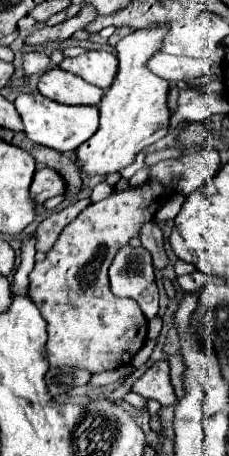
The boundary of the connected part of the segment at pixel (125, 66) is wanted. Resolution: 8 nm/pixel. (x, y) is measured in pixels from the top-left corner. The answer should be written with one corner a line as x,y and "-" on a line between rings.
147,25
145,29
133,31
117,43
115,49
119,57
119,73
101,99
99,129
77,149
77,161
89,175
107,175
131,165
137,153
151,147
169,133
169,83
151,73
147,67
149,57
161,51
161,43
167,33
169,25

